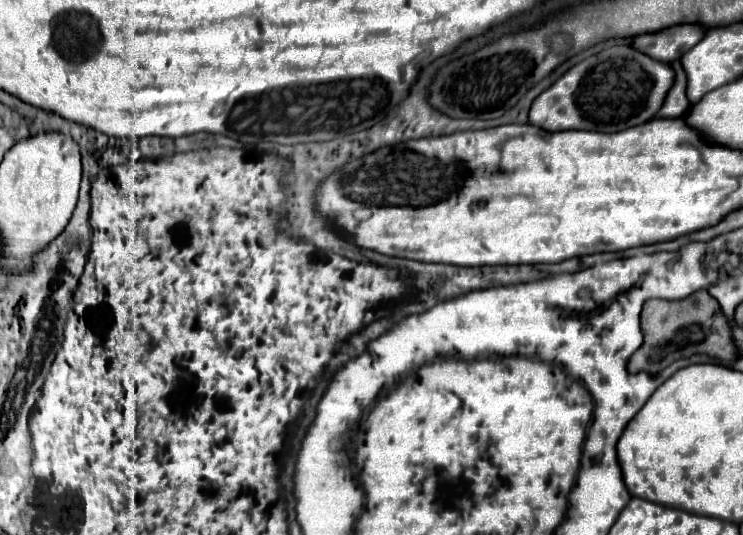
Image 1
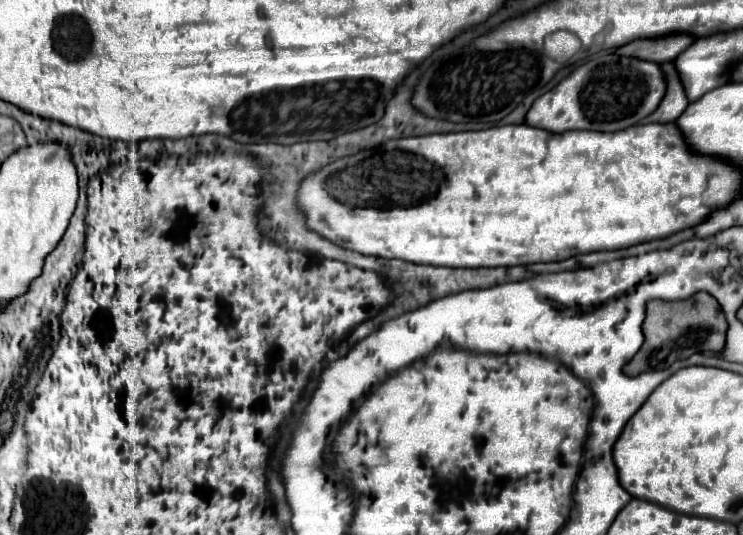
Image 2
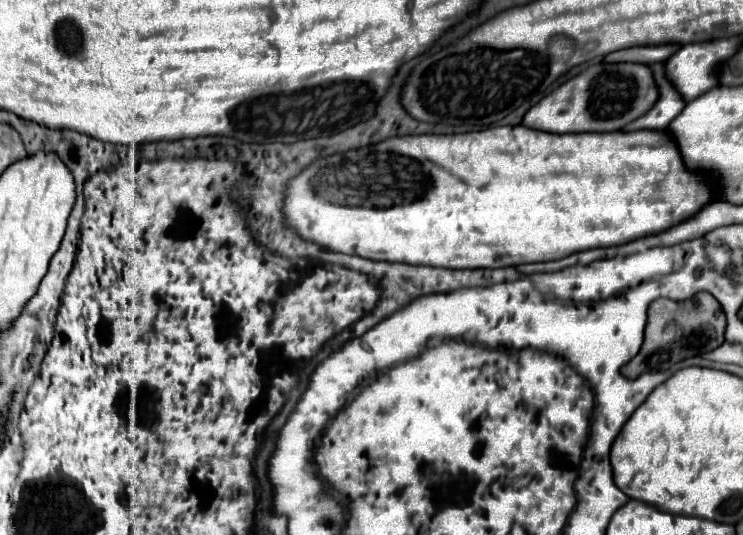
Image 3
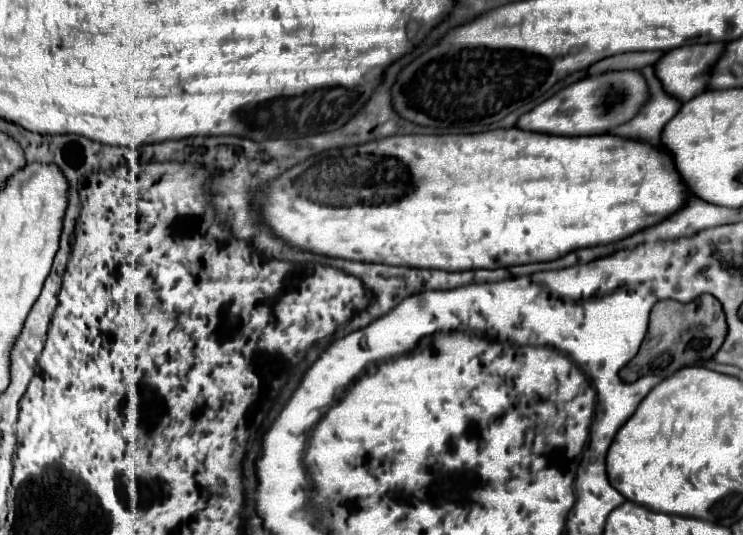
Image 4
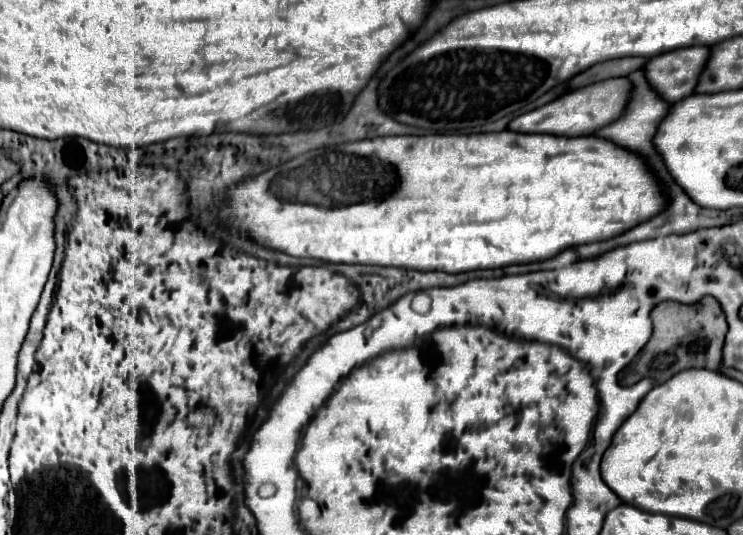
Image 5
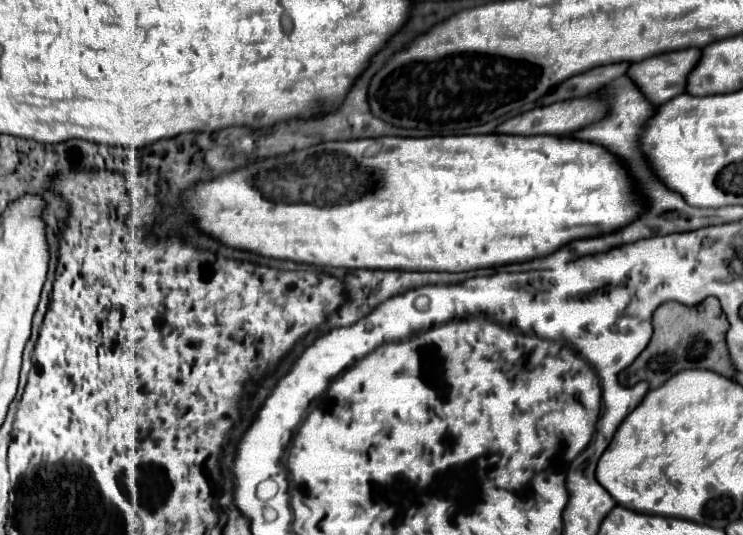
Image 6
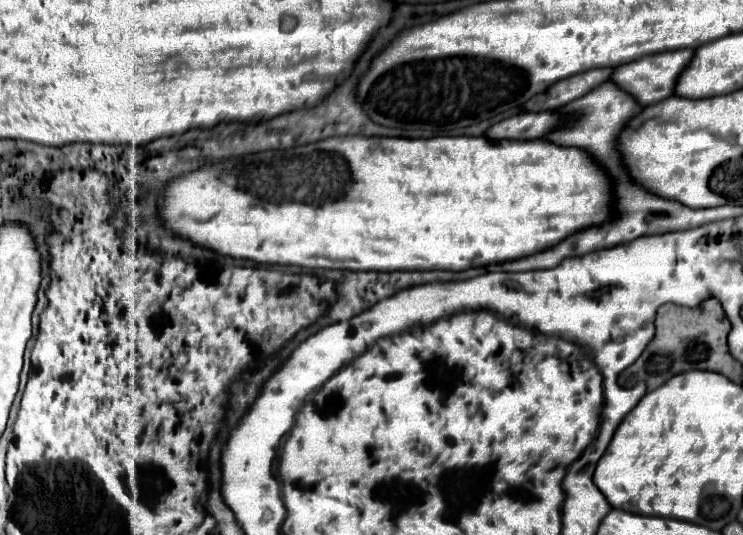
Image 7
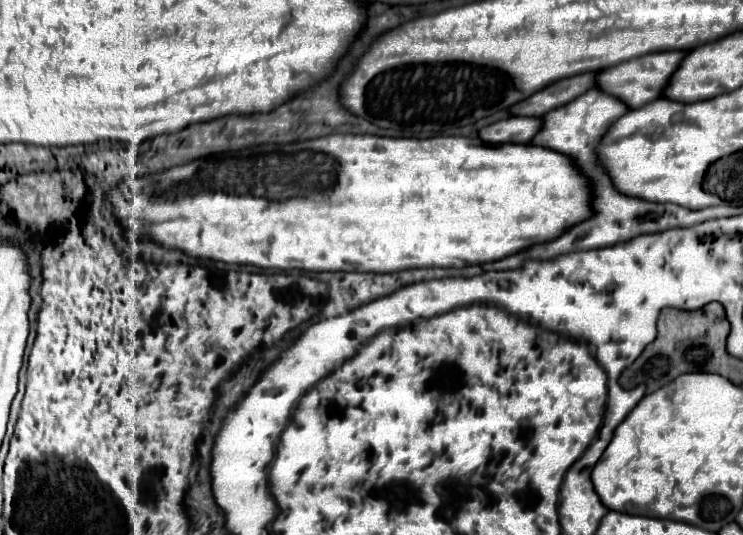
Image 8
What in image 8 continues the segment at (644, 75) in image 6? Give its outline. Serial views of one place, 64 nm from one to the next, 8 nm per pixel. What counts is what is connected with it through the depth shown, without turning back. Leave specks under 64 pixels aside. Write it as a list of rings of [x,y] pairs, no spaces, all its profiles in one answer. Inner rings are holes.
[[[654,52],[650,56],[640,56],[638,60],[628,60],[626,64],[618,64],[614,68],[602,70],[596,78],[596,84],[604,92],[610,92],[612,96],[626,100],[626,104],[630,108],[642,108],[642,104],[662,98],[662,94],[670,82],[670,76],[678,70],[684,56],[686,56],[686,52]]]

